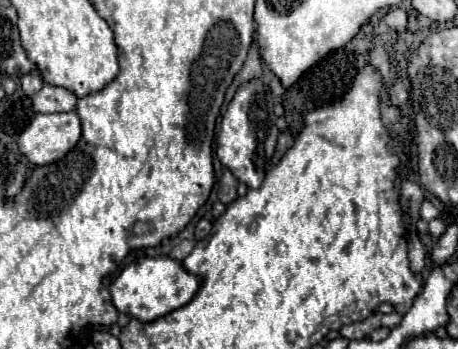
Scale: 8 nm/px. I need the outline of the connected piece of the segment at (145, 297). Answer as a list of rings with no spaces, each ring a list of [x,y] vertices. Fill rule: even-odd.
[[[142,257],[130,263],[110,285],[110,297],[118,313],[134,317],[142,323],[152,323],[174,309],[186,305],[200,287],[200,279],[182,269],[182,265],[170,257]]]

